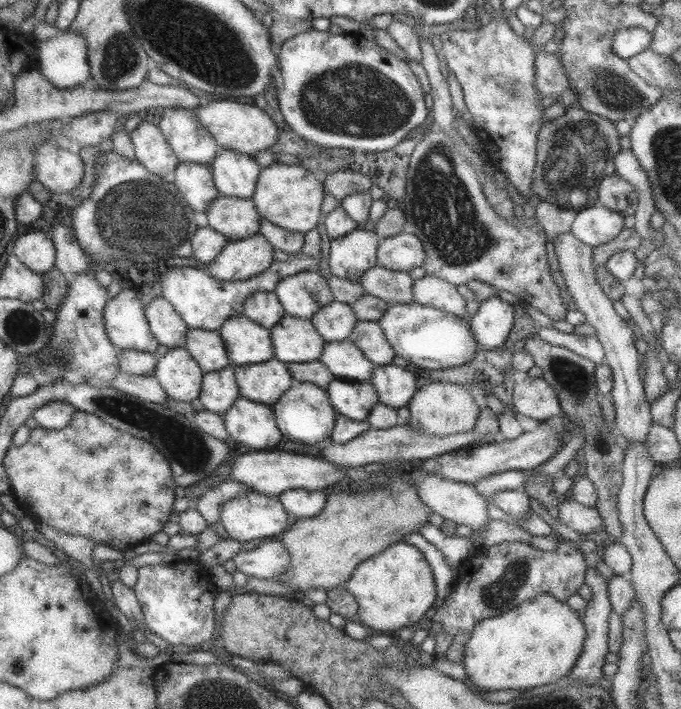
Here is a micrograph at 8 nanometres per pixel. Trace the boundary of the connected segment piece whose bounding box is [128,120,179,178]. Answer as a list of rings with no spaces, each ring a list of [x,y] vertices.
[[[143,120],[128,135],[134,149],[135,161],[142,168],[161,178],[174,172],[179,160],[167,145],[158,126]]]

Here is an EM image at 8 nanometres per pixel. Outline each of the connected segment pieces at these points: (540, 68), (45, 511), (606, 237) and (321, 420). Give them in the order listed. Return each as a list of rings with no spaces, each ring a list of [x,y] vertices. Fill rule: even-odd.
[[[542,49],[535,52],[534,87],[541,97],[558,96],[567,90],[568,82],[556,53],[546,53]]]
[[[78,409],[73,413],[67,426],[61,430],[51,431],[40,428],[39,426],[30,430],[29,439],[27,439],[27,442],[25,442],[23,446],[10,446],[6,450],[2,465],[10,484],[11,495],[15,498],[18,506],[26,516],[37,518],[39,521],[45,521],[49,526],[60,530],[62,533],[86,536],[95,539],[97,544],[103,544],[109,548],[122,552],[133,549],[142,542],[149,541],[151,535],[155,534],[155,532],[159,532],[164,522],[168,520],[169,515],[173,513],[171,504],[175,502],[173,489],[176,484],[173,480],[171,467],[161,452],[159,452],[150,442],[116,430],[98,416]]]
[[[599,206],[581,209],[576,212],[570,232],[583,244],[599,246],[613,240],[623,227],[624,217],[617,212]]]
[[[292,381],[290,387],[273,404],[274,419],[282,436],[289,440],[317,444],[328,439],[334,427],[335,415],[327,393],[314,384]]]

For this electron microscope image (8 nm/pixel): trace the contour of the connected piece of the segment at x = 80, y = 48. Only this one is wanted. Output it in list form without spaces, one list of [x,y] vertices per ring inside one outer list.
[[[59,30],[45,42],[37,41],[38,71],[55,87],[71,88],[90,80],[84,38]]]

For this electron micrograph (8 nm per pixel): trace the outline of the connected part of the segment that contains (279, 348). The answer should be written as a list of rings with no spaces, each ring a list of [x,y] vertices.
[[[284,314],[279,322],[270,328],[270,339],[273,358],[284,363],[308,363],[318,360],[325,343],[311,324],[310,319],[297,318],[287,314]]]

